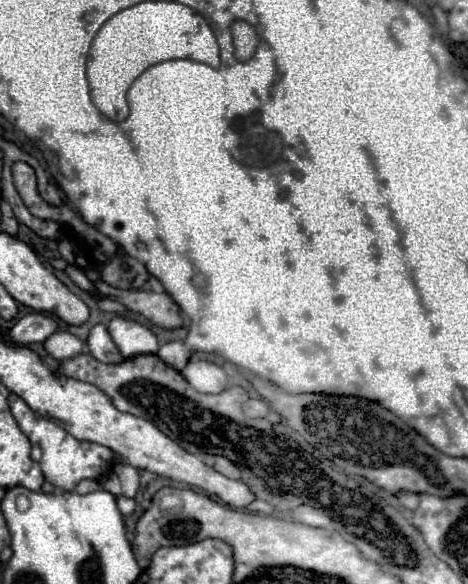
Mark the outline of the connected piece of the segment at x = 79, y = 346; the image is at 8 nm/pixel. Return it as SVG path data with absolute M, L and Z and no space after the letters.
M54 332L46 342L44 342L46 350L58 358L58 360L66 360L66 358L74 358L76 354L80 354L84 350L84 342L80 338L76 338L70 332Z

